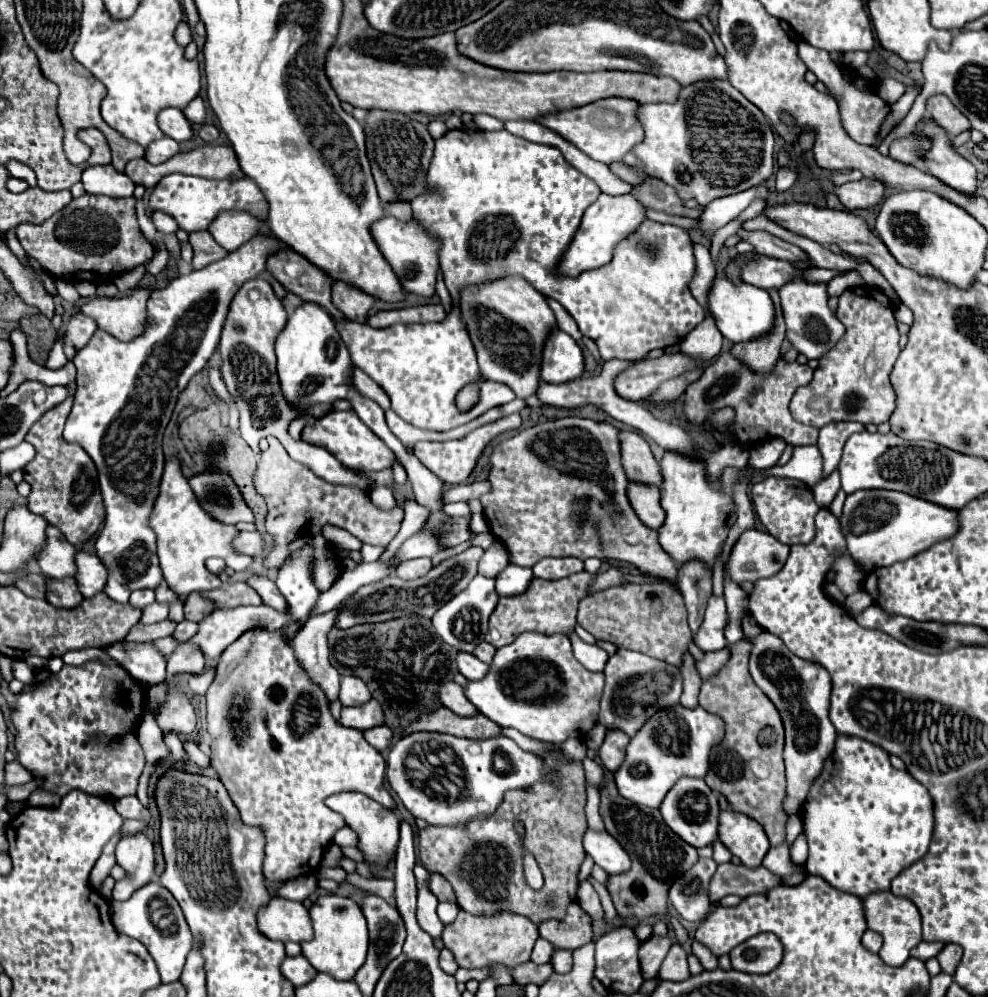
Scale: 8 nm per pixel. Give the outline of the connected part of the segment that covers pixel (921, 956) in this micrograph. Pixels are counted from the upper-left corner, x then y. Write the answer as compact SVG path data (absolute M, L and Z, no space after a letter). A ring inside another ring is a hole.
M920 942L916 948L912 948L912 952L910 952L910 956L914 956L914 958L918 958L918 960L922 960L922 962L926 962L928 958L932 958L932 956L936 956L938 954L938 950L942 950L942 942Z

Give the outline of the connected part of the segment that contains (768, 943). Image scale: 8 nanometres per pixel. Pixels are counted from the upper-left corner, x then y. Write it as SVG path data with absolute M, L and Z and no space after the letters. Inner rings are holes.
M762 932L748 938L730 952L732 968L750 974L766 974L774 970L782 960L782 942L770 934Z

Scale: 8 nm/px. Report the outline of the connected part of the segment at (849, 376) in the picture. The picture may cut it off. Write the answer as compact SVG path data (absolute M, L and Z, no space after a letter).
M846 290L840 294L836 316L846 326L846 334L834 350L820 358L820 366L814 370L810 384L798 388L792 396L792 418L814 428L822 428L830 422L840 420L878 426L886 422L896 408L894 392L888 382L900 350L900 334L892 312L892 302L882 296L880 290Z

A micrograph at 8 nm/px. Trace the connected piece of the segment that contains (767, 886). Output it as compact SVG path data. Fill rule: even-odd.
M720 864L712 882L710 882L710 898L712 902L736 894L736 896L750 896L750 894L766 894L772 888L780 886L780 878L768 872L764 866L746 868L734 864Z

